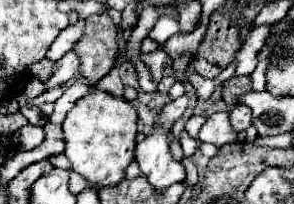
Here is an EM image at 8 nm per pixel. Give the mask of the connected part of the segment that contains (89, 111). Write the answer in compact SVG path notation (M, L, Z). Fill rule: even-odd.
M92 90L80 98L64 120L64 140L72 170L84 176L90 186L106 188L124 180L128 164L134 160L136 150L136 108L124 98L116 98L102 90Z

